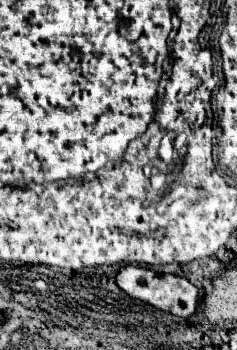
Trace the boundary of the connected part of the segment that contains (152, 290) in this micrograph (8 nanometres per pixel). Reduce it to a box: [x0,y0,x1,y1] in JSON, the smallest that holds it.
[116,265,198,317]

